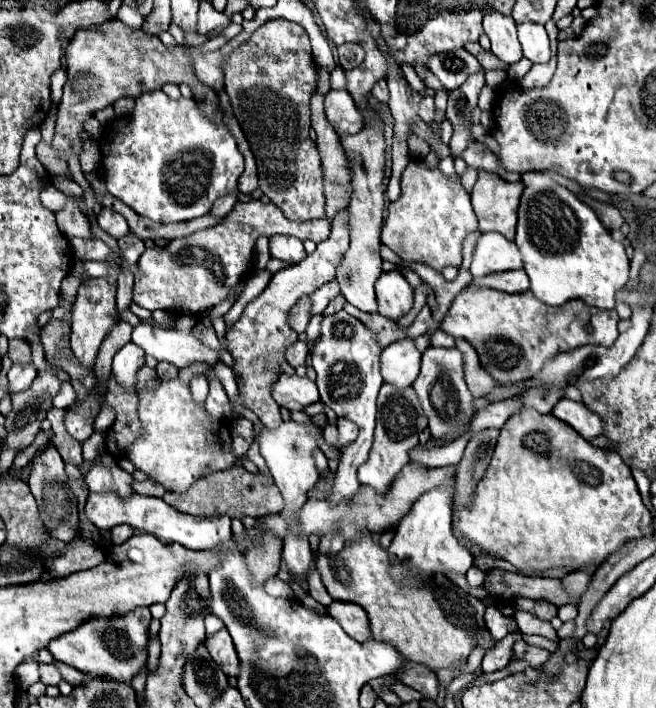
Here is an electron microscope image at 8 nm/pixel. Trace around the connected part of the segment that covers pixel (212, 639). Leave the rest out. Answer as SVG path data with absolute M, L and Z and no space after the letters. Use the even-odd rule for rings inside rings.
M223 628L213 636L207 636L205 640L211 658L215 660L215 664L227 674L227 676L237 676L239 674L239 658L237 652L233 648L233 640L229 636L229 632Z

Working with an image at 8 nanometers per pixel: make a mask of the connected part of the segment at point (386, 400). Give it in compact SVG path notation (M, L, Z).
M383 384L379 392L377 408L379 408L379 416L377 416L375 440L373 440L367 462L361 464L357 470L357 478L361 484L371 486L379 494L385 494L391 488L397 474L403 470L403 466L409 464L409 450L419 444L417 434L427 428L427 418L423 416L423 410L419 408L419 400L413 388L399 392L391 384Z

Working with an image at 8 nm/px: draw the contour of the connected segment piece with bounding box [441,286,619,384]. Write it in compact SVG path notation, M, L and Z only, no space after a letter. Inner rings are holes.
M467 286L455 296L441 322L441 330L453 338L467 340L477 350L481 366L493 376L493 380L507 384L523 382L557 352L567 352L585 344L611 346L619 336L617 322L617 312L591 308L583 304L583 300L571 300L571 304L561 308L549 308L537 300L531 290L523 294L505 294L493 288Z

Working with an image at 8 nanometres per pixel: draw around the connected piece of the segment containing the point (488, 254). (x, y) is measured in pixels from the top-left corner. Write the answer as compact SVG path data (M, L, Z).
M481 234L473 252L473 278L483 278L495 272L519 270L523 268L523 260L515 242L509 242L505 236L499 234Z

